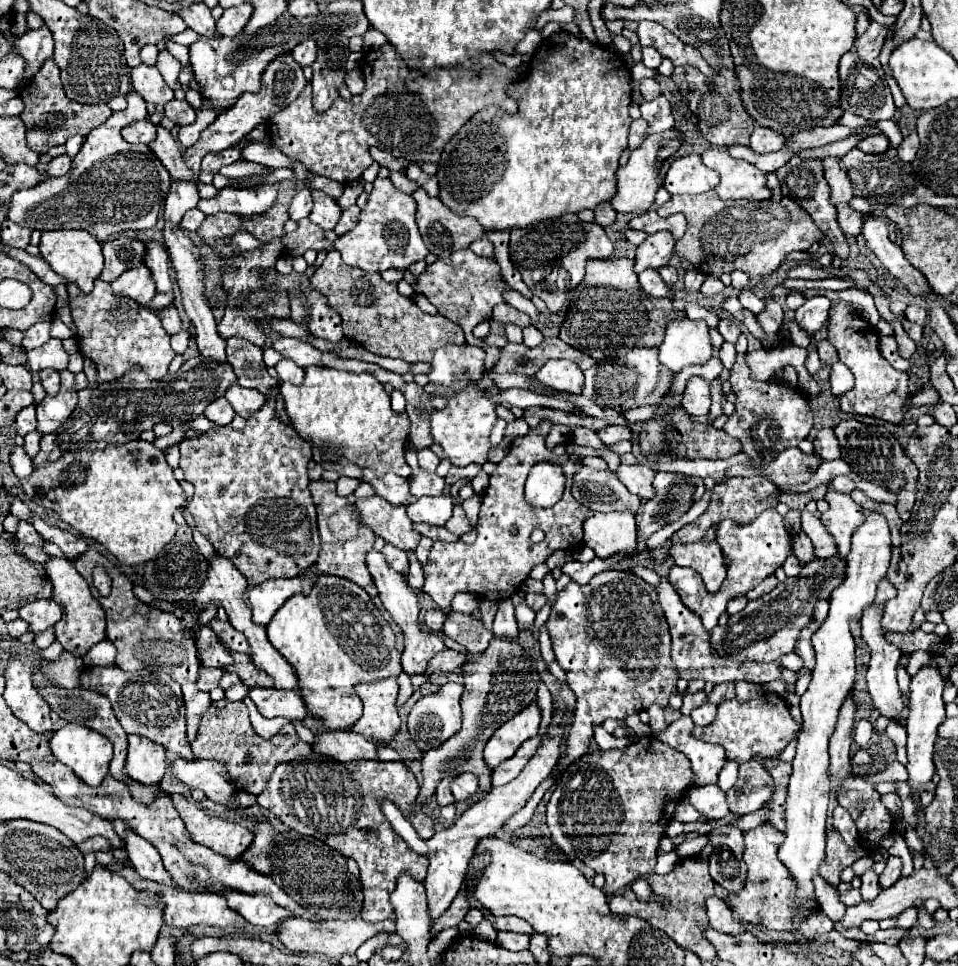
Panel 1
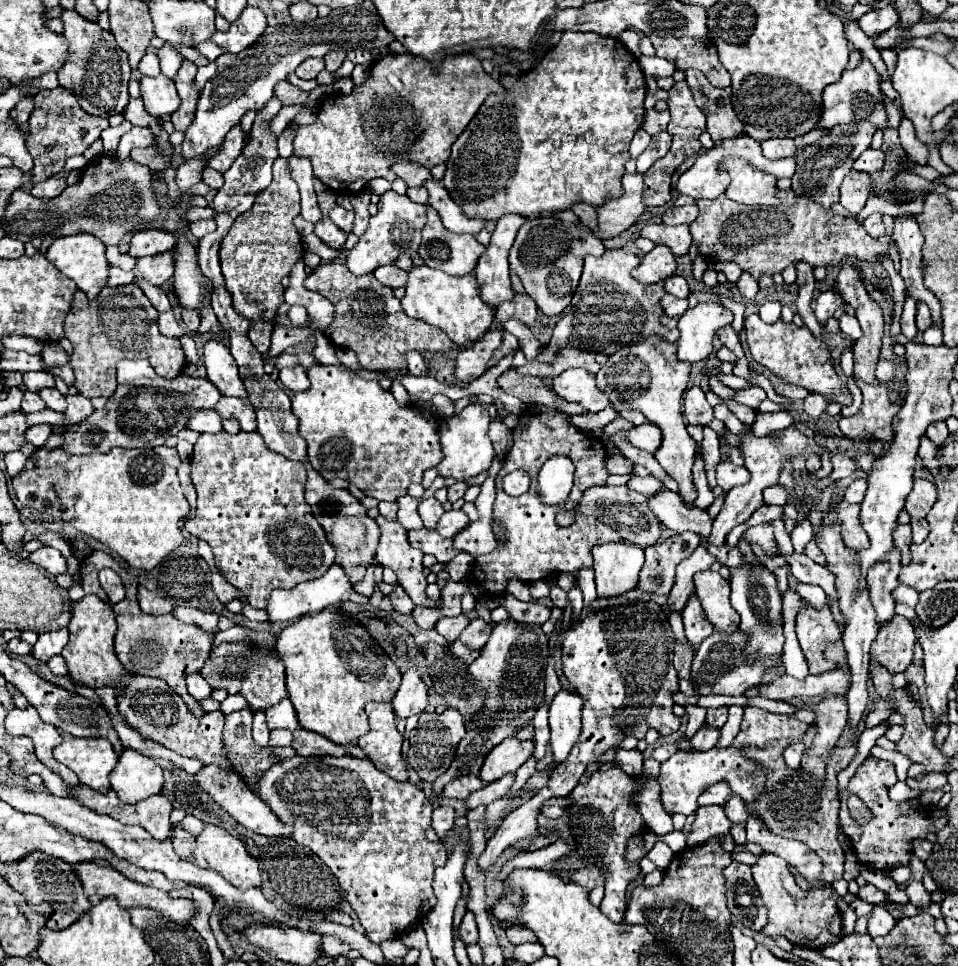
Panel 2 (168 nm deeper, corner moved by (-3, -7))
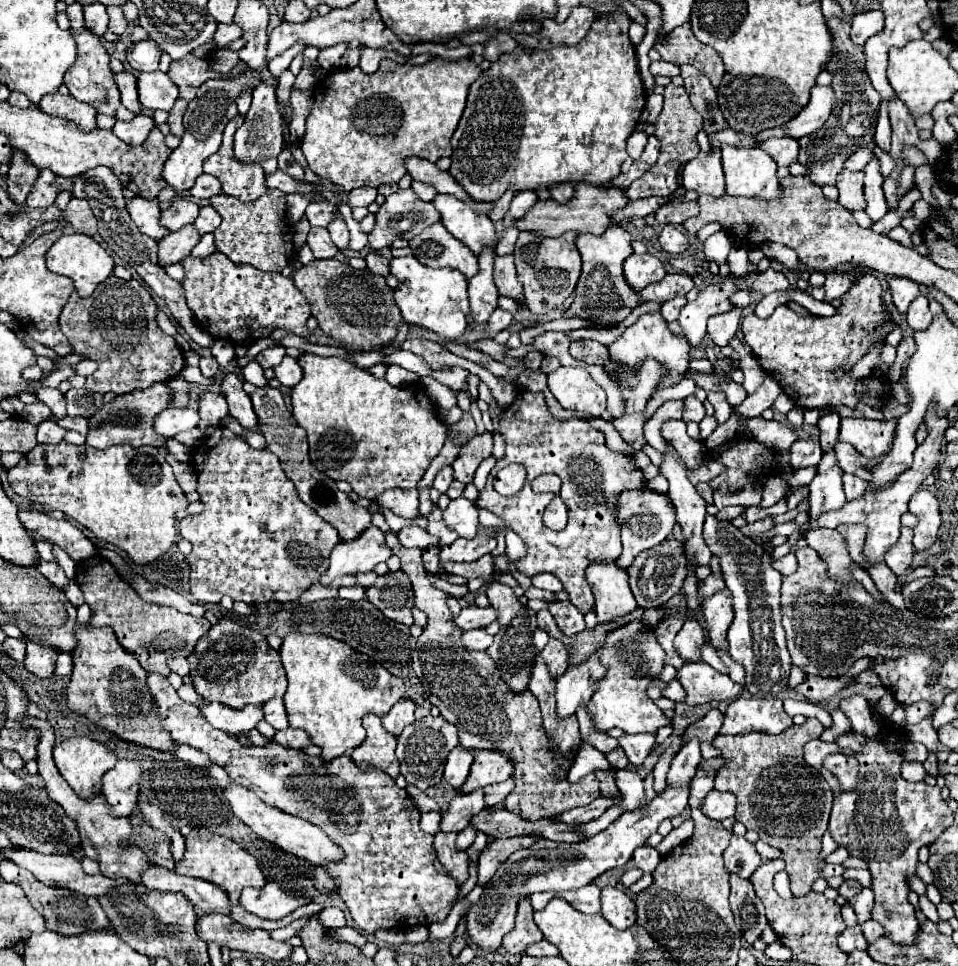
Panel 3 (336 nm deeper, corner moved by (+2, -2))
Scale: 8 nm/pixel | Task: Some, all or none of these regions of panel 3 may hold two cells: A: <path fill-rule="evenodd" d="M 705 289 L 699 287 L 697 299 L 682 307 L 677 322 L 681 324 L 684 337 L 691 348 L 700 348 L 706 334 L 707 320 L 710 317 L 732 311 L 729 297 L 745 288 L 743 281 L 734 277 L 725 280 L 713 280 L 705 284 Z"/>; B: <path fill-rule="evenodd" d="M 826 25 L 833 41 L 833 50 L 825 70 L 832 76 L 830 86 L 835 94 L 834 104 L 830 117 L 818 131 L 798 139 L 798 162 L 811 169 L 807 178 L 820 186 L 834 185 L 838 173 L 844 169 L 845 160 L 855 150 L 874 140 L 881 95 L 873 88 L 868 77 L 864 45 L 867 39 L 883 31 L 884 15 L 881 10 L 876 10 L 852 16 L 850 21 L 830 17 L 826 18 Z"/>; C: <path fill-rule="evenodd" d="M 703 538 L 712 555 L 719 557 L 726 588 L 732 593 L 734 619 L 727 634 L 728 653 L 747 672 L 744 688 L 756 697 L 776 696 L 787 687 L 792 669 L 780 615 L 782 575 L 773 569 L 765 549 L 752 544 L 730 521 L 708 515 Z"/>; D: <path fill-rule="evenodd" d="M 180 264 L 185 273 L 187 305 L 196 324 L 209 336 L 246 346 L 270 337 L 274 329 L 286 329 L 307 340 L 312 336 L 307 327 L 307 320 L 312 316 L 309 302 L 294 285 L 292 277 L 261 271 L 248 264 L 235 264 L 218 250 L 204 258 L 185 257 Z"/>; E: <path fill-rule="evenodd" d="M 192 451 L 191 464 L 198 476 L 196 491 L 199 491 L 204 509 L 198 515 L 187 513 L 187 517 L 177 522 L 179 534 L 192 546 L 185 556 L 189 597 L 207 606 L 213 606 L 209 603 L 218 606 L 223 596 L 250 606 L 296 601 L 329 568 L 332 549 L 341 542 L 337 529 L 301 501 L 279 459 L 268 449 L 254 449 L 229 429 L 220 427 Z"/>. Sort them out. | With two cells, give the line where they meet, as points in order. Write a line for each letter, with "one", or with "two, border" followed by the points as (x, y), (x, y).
A: one
B: two, border (850, 21), (850, 38), (856, 44), (863, 46)
C: one
D: one
E: one

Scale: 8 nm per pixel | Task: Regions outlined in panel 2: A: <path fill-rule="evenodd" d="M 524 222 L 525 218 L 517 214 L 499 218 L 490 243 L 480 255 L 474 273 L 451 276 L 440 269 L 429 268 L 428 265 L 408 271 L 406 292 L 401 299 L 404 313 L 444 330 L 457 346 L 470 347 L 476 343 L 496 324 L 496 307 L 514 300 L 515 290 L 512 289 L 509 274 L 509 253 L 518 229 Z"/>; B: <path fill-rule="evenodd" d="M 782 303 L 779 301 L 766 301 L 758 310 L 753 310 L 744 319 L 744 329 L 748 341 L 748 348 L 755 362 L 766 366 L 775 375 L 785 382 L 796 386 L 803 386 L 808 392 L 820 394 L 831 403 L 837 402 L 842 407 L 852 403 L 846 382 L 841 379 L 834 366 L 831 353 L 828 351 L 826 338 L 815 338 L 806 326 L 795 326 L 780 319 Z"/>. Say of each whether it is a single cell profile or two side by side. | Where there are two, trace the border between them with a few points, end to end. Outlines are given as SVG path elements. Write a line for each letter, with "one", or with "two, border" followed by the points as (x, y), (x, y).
A: two, border (473, 273), (480, 296), (495, 307)
B: two, border (757, 310), (756, 313), (765, 322), (773, 323), (779, 319)

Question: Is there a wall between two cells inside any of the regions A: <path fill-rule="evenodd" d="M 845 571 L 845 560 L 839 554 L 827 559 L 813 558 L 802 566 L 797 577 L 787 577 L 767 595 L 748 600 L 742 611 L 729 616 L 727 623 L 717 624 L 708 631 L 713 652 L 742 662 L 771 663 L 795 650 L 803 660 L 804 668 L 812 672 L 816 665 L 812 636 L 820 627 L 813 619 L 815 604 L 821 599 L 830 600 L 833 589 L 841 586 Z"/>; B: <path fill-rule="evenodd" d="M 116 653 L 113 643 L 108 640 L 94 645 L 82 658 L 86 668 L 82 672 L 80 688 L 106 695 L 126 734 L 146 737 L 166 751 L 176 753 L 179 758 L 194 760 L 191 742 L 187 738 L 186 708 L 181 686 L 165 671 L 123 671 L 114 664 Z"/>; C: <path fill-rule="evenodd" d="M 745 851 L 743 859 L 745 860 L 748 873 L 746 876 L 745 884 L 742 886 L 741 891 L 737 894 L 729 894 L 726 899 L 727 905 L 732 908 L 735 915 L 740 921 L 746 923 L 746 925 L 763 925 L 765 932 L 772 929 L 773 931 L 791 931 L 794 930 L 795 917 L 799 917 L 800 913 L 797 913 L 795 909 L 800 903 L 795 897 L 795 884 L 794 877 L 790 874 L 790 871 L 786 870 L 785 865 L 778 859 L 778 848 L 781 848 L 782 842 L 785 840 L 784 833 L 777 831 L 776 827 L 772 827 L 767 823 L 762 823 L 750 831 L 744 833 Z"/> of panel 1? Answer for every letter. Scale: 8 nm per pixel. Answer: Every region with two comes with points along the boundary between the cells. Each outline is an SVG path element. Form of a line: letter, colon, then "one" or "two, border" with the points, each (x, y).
A: two, border (812, 618), (799, 632), (794, 649)
B: two, border (113, 664), (99, 665), (86, 666)
C: one

